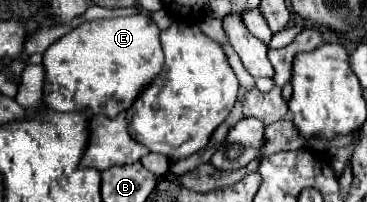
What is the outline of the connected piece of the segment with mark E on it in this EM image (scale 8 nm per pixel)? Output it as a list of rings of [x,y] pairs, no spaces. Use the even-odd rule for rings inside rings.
[[[128,16],[112,20],[98,18],[70,30],[44,52],[44,104],[58,112],[74,112],[88,108],[92,114],[106,114],[110,118],[128,110],[140,94],[140,90],[148,86],[148,82],[152,82],[164,66],[164,52],[158,34],[160,28],[148,16]]]

